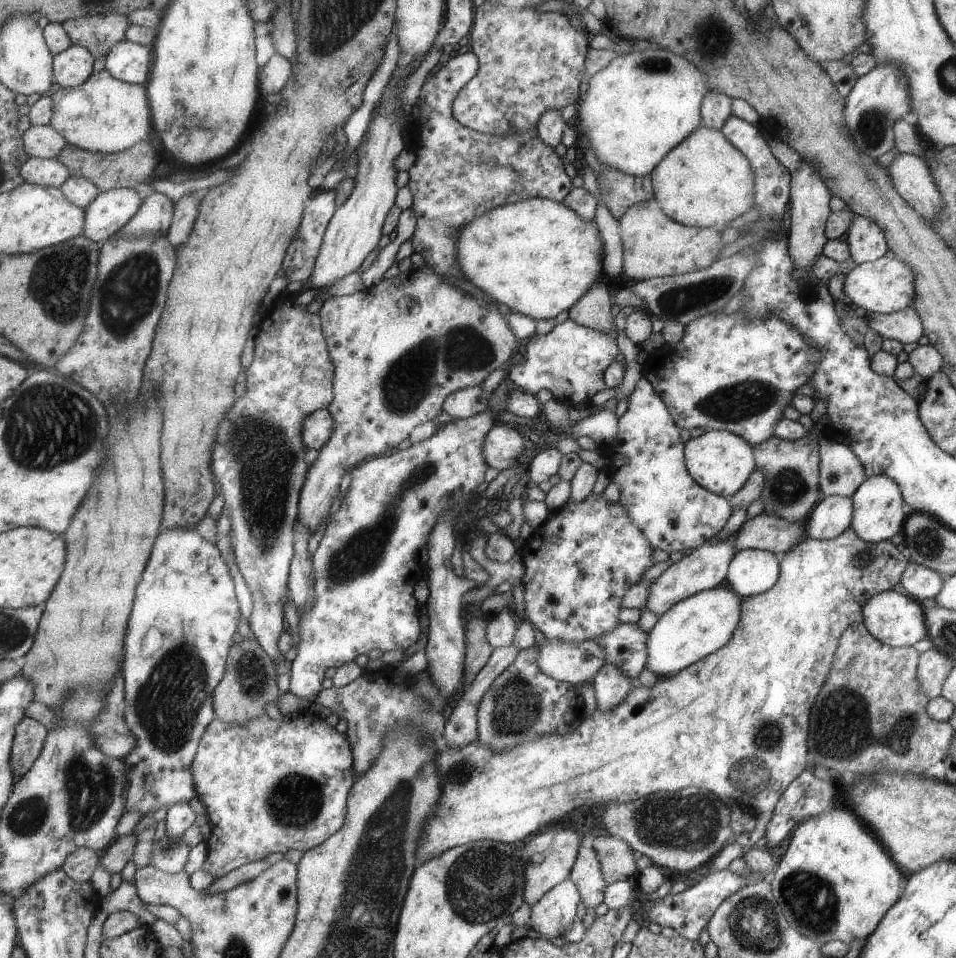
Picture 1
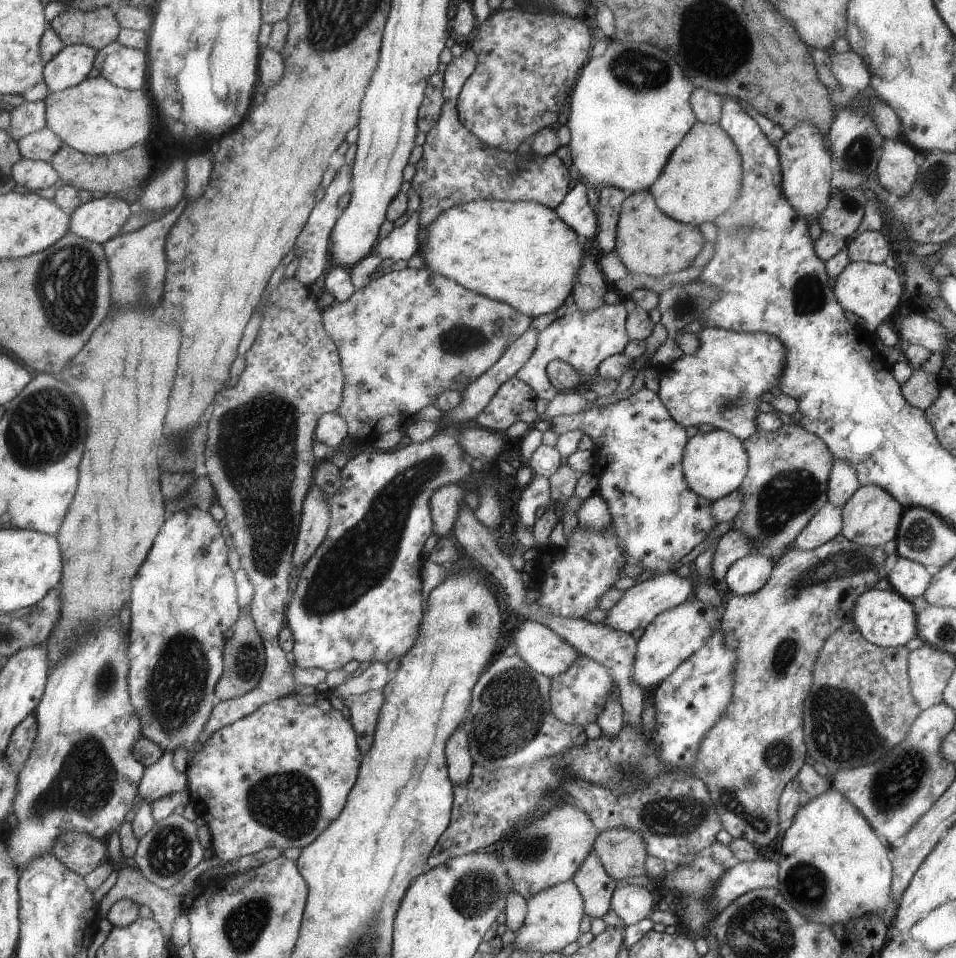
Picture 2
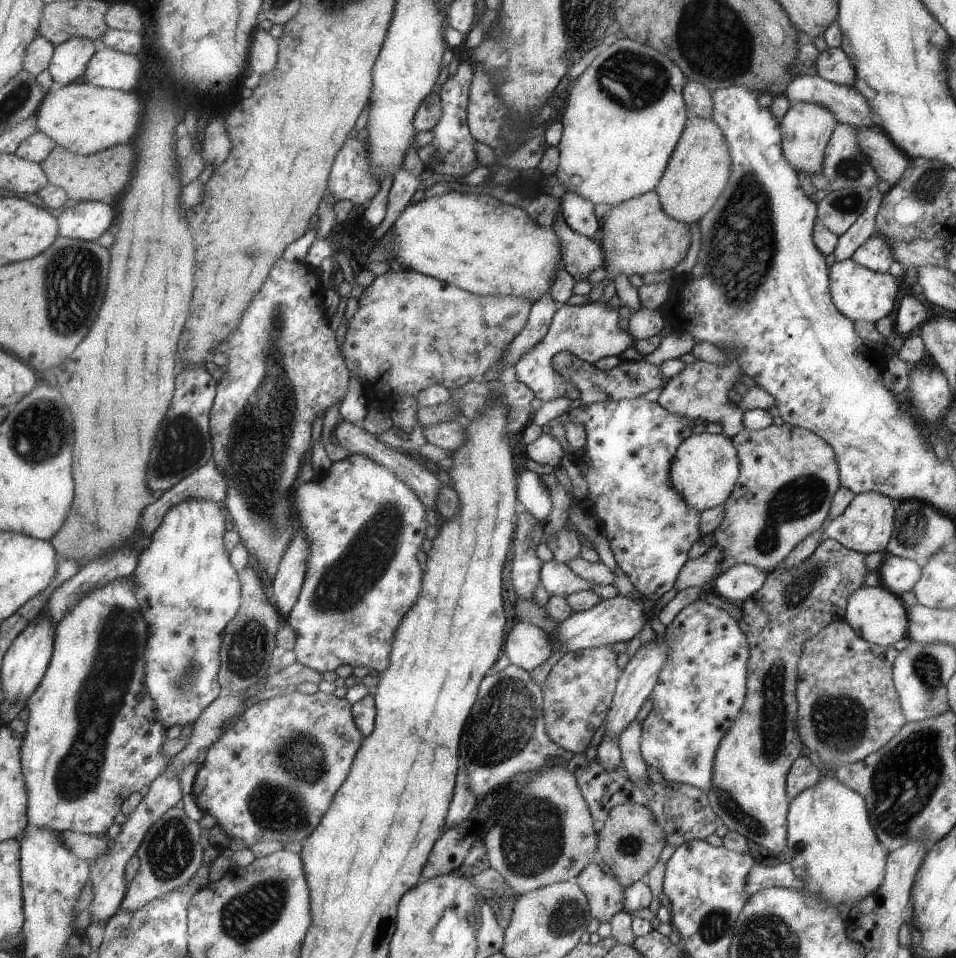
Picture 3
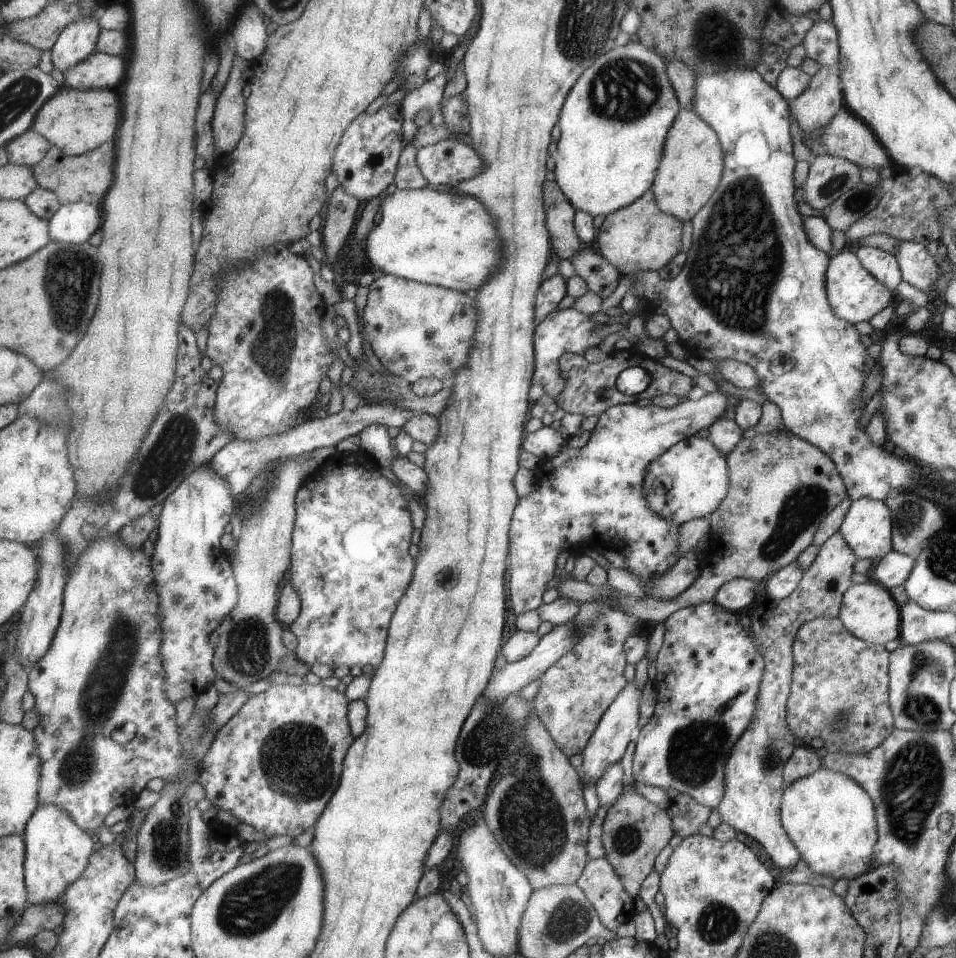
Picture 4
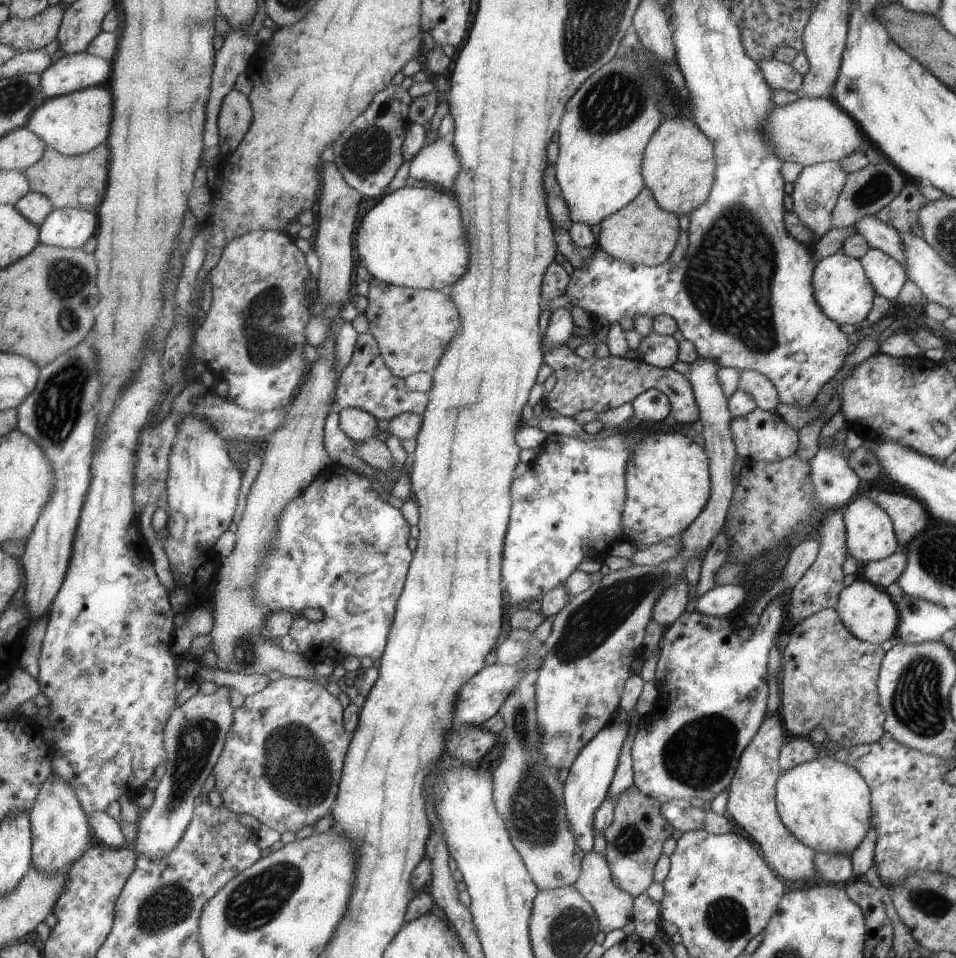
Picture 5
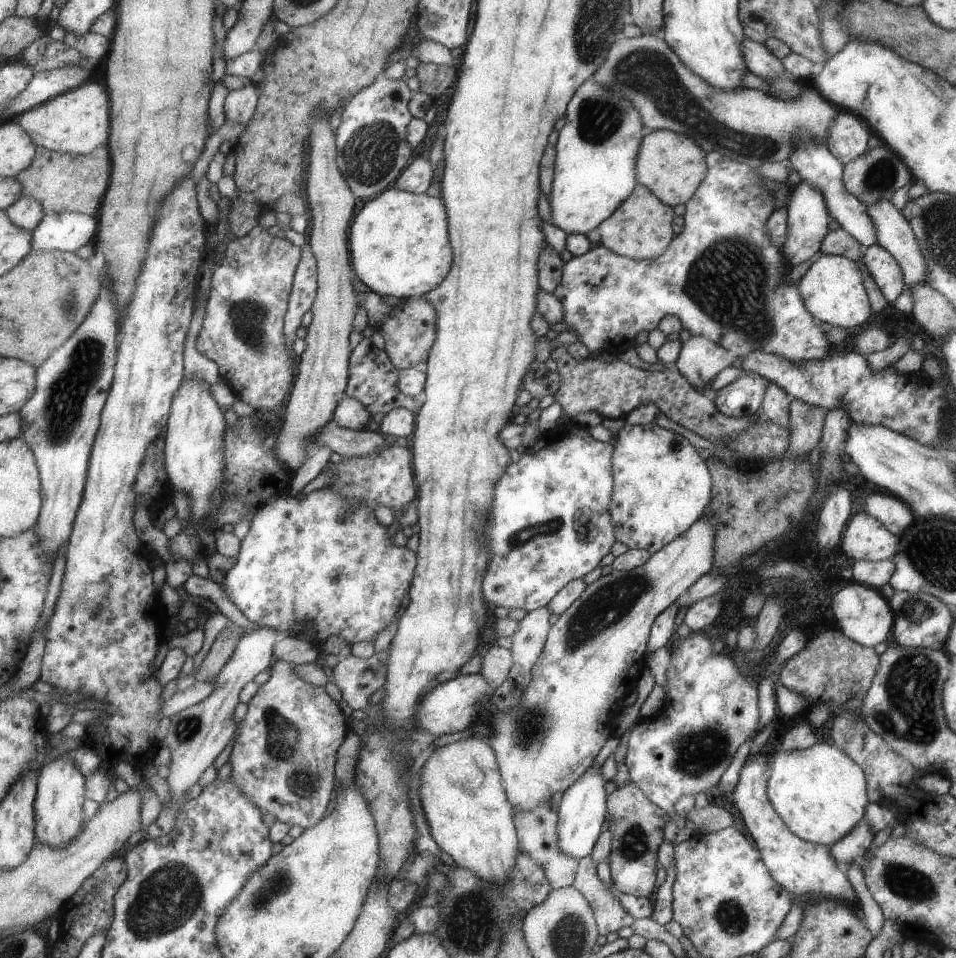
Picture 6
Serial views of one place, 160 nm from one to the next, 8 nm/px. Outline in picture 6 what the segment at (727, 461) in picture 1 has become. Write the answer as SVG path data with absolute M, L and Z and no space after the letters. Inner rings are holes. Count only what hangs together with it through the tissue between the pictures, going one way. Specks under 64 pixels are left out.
M654 422L646 425L625 423L615 440L614 484L609 504L614 537L629 549L643 549L653 554L705 514L712 498L711 472L687 439Z

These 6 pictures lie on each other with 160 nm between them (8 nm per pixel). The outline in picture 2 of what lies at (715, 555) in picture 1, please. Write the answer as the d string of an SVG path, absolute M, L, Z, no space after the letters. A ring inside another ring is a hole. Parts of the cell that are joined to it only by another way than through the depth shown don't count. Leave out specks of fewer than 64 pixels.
M665 571L626 590L620 602L606 612L601 624L613 627L613 630L630 633L635 628L645 628L659 613L683 603L691 594L693 594L692 577L681 577L675 571Z

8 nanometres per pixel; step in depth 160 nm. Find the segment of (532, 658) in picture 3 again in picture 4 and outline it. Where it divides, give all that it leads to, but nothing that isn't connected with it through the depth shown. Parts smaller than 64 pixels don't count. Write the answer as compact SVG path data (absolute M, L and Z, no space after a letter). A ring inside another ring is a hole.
M543 621L534 632L515 631L501 646L503 658L507 663L514 663L525 658L535 648L540 638L552 628L553 625L551 623Z

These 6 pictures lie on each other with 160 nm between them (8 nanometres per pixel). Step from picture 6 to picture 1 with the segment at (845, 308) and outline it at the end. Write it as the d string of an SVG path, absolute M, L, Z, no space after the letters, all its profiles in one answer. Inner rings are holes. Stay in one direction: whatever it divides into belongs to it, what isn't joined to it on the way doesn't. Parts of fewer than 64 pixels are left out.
M880 256L875 260L858 263L844 276L844 293L850 298L850 306L860 313L887 314L901 308L909 308L914 300L913 270L897 257Z

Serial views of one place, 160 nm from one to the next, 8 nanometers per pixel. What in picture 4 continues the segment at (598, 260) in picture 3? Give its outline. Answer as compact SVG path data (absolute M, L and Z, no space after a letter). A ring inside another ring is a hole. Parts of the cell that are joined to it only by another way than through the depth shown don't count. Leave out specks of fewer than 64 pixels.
M545 180L545 222L552 238L553 254L569 260L582 250L582 240L575 234L572 218L574 208L554 180Z

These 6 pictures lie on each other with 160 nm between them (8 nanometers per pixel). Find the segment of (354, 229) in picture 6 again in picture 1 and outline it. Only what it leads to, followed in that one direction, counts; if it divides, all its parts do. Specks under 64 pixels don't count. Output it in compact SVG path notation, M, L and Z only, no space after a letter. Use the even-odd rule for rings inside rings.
M533 197L499 205L473 219L457 233L460 236L455 254L463 278L510 312L519 312L534 320L549 320L562 310L571 309L595 282L606 280L602 272L602 240L596 224L592 219L583 220L563 202Z

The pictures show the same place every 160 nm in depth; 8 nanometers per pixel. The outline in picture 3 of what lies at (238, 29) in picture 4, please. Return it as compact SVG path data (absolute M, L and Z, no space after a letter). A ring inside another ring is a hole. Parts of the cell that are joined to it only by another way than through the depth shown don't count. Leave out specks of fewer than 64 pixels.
M258 29L256 38L252 39L252 50L249 55L251 68L257 74L267 74L275 68L280 50L279 41L269 31Z

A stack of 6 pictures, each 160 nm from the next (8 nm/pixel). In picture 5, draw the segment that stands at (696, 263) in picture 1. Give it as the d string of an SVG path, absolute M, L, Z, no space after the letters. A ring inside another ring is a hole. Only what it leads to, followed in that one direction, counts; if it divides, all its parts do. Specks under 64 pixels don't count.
M645 187L636 198L633 198L632 202L600 222L596 247L624 263L640 264L645 267L660 265L668 260L675 246L679 232L679 228L675 228L679 226L677 217L676 214L660 208L655 196Z

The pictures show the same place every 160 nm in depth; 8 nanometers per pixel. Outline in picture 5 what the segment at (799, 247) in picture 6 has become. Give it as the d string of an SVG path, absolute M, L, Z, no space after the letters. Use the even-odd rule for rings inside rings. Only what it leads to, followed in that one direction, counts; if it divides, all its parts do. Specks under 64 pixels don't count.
M825 161L803 166L794 181L790 195L793 199L791 212L814 234L814 240L821 238L831 228L831 209L836 207L840 191L844 189L846 174L837 161Z

